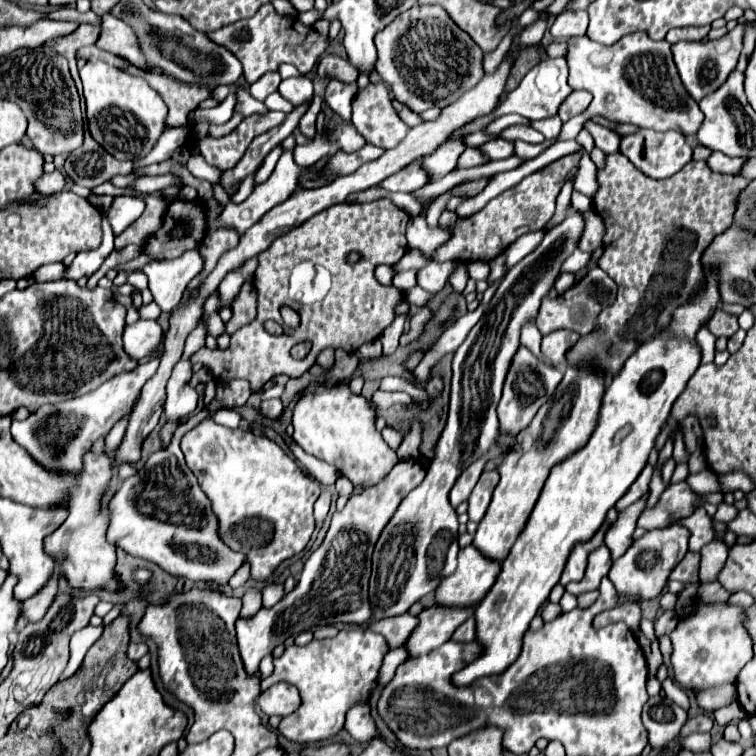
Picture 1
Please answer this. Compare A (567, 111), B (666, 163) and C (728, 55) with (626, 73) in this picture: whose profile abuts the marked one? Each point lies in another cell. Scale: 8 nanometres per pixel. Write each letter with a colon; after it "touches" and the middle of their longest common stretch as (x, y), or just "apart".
A: touches (588, 93)
B: touches (662, 131)
C: touches (679, 76)

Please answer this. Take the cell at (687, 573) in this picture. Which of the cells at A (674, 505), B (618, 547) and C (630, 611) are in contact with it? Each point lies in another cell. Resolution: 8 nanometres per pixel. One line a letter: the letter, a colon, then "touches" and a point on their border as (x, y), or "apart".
A: apart
B: apart
C: apart

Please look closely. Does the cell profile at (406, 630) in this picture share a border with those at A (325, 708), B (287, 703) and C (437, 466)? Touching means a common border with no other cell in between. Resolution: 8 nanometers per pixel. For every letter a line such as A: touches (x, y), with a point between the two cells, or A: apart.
A: touches (379, 634)
B: apart
C: touches (389, 617)

